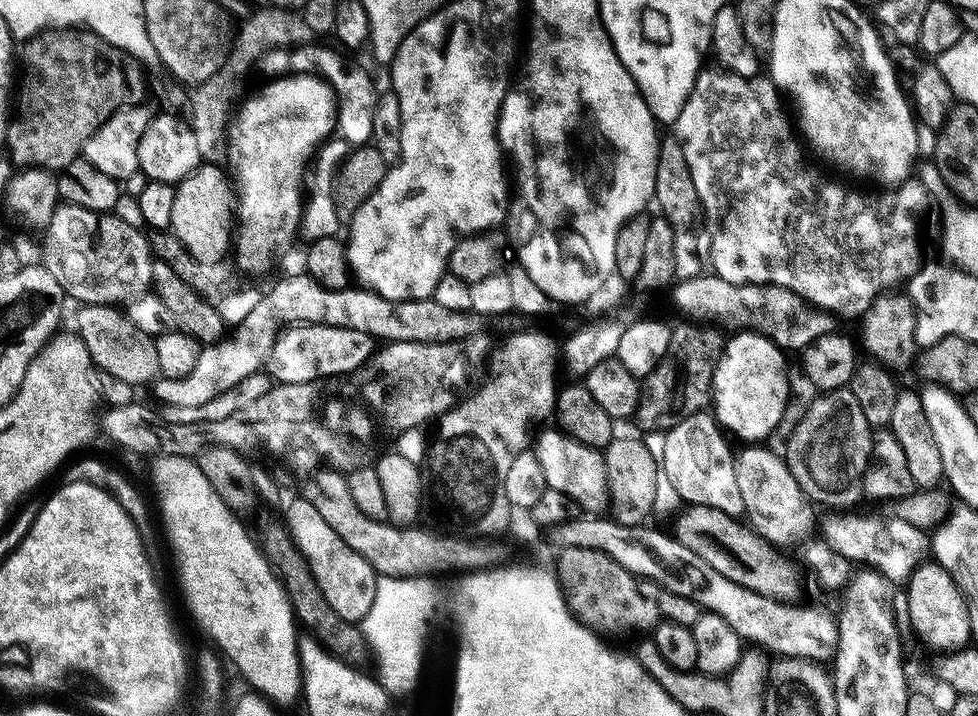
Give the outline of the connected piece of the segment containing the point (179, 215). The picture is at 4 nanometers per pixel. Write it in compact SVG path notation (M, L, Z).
M204 162L200 166L204 172L194 169L196 176L189 174L192 180L186 178L188 184L180 181L184 188L179 184L175 185L175 190L180 196L174 194L176 212L171 211L170 222L176 222L170 227L170 231L178 239L184 236L181 242L187 251L192 248L190 255L196 252L196 256L200 256L200 261L213 260L217 263L216 256L221 260L225 259L234 244L234 225L238 220L238 192L229 173L223 167L220 169L212 162Z

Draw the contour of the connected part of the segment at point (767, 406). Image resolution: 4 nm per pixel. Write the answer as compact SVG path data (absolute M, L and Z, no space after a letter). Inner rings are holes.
M742 330L731 336L725 341L710 385L712 412L721 427L734 438L756 444L774 434L780 425L789 394L788 362L784 360L783 350L760 333Z

